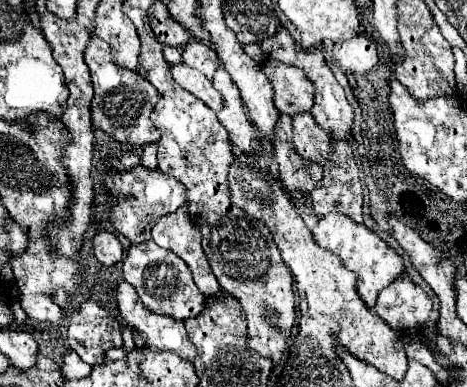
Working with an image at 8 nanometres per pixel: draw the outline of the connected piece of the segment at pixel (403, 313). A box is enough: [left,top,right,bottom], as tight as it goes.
[376,278,432,334]

